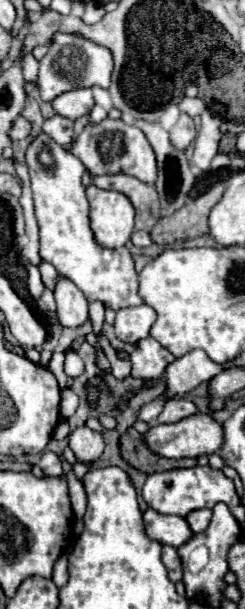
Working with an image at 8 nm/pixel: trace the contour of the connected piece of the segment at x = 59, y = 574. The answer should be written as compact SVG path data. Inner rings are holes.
M62 554L56 564L54 564L54 574L52 574L52 580L58 588L62 588L66 582L68 582L68 562L66 562L66 554Z

